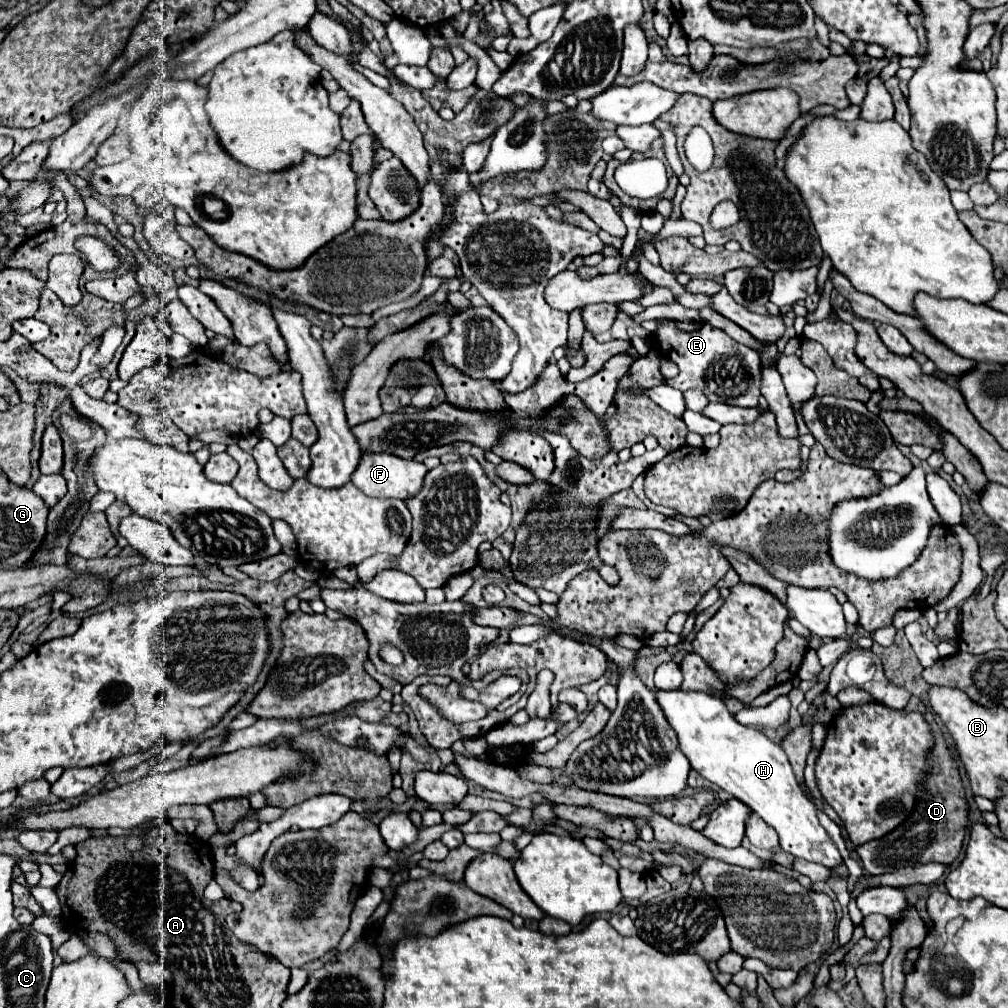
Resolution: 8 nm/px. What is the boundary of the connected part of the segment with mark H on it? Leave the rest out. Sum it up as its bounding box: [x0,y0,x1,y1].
[655,689,841,869]

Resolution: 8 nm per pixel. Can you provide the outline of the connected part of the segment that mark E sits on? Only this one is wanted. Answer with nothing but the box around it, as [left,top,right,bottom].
[653,319,761,407]

